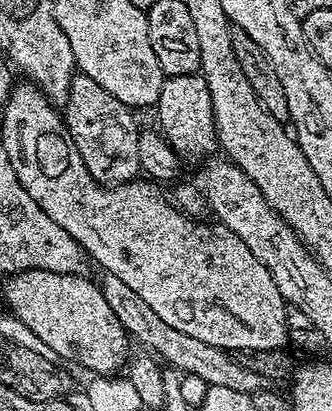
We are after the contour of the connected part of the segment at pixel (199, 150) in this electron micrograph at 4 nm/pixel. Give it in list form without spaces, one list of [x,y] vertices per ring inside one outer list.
[[[201,72],[165,78],[160,87],[156,112],[158,112],[157,128],[168,144],[177,151],[179,158],[191,157],[192,160],[201,162],[203,159],[213,158],[219,152],[212,95],[208,93],[208,83]]]

